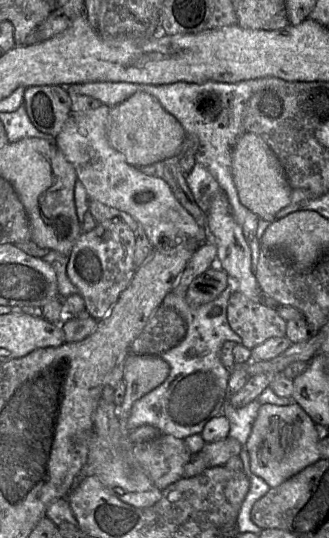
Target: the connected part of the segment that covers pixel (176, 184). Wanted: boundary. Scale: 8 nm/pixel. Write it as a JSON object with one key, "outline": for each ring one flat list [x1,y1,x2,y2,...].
{"outline":[[178,155,140,168,145,174,164,180,196,223,207,230,206,214,199,208,187,185,186,173,181,167]]}

